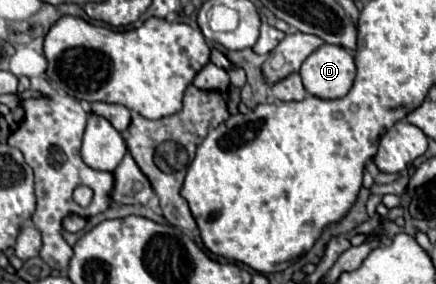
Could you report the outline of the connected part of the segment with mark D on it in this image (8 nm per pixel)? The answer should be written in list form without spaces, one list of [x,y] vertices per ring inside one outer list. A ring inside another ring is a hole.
[[[322,44],[300,66],[304,88],[320,98],[342,98],[352,88],[356,66],[350,50]]]

